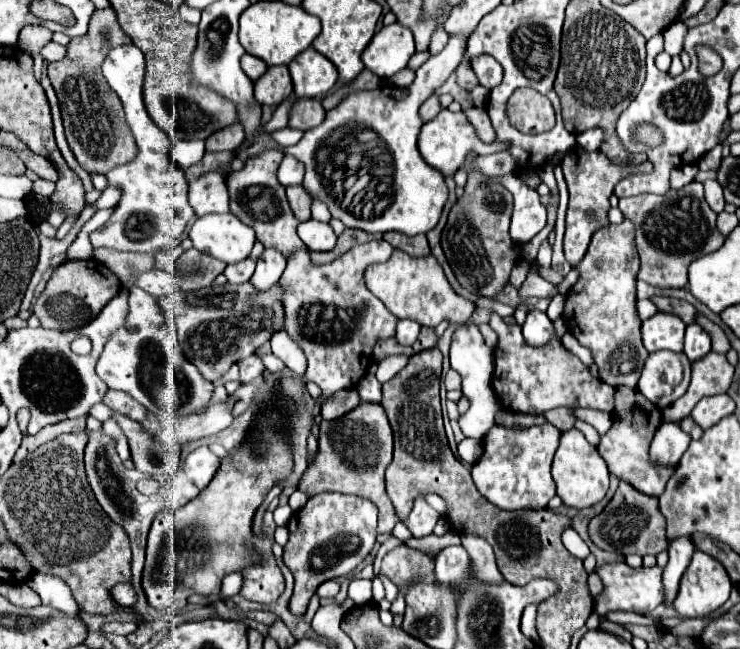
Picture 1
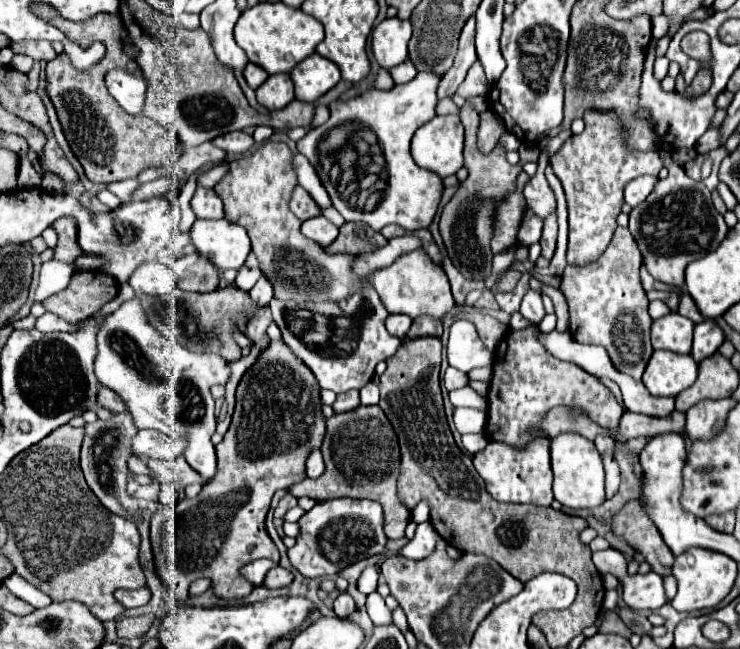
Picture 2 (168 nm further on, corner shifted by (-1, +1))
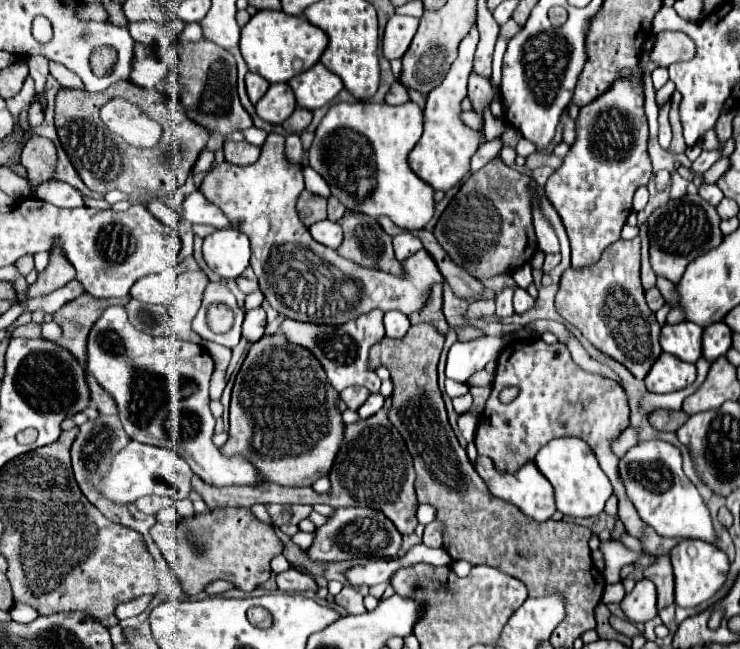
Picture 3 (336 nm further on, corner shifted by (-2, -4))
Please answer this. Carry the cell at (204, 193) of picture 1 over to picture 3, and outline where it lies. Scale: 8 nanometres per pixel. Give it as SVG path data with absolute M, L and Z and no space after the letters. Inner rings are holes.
M199 190L187 196L187 200L181 208L181 214L191 224L209 224L215 228L227 228L229 226L229 220L225 218L225 214L215 204L211 204Z

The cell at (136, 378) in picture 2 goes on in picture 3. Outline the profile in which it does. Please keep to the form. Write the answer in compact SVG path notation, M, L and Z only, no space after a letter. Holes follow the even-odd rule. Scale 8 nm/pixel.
M123 306L107 308L101 318L93 324L87 344L87 372L97 378L97 382L115 398L119 408L121 424L131 440L169 448L179 452L191 470L211 486L233 486L233 484L261 484L261 476L245 458L233 456L225 458L219 448L211 442L215 418L209 410L209 382L215 372L215 360L211 354L197 344L173 340L173 338L155 338L151 334L139 332L127 318Z

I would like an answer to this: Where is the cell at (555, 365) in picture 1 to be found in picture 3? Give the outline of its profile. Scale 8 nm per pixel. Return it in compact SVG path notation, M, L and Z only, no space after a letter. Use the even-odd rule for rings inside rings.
M541 338L539 340L519 340L519 342L511 344L509 348L501 350L501 354L497 358L497 372L495 372L495 380L493 380L493 392L489 396L489 402L487 402L483 414L479 416L479 428L477 428L477 434L475 434L475 446L477 446L477 452L481 456L491 456L499 470L503 470L503 472L515 472L519 466L527 464L527 460L531 462L537 456L537 452L547 442L551 442L553 438L577 436L577 438L585 440L591 446L591 450L597 454L599 466L607 474L607 478L611 480L613 494L619 498L619 520L625 524L625 528L627 528L627 532L631 536L641 538L641 530L643 530L645 524L639 518L633 502L627 500L625 486L623 486L623 482L619 478L619 458L615 458L615 454L611 454L611 448L609 448L609 444L627 426L629 426L627 398L625 398L623 388L615 380L609 380L605 376L581 370L571 360L569 350L561 342L545 344ZM507 386L517 386L519 388L519 396L513 402L503 404L499 400L499 394Z

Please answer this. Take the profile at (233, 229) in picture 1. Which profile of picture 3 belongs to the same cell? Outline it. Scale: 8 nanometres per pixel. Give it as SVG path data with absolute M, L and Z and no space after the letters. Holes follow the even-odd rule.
M215 230L203 240L203 258L221 278L237 278L251 258L251 242L239 230Z

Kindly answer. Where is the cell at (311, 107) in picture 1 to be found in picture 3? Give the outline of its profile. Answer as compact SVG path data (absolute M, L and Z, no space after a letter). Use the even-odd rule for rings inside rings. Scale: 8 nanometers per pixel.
M295 108L295 112L283 122L283 128L293 134L301 134L311 124L311 112L305 108Z

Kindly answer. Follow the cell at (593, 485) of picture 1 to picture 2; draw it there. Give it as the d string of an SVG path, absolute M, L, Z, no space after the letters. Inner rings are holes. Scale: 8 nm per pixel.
M560 433L550 439L550 463L554 471L554 497L564 507L592 509L604 503L604 467L594 441L578 433Z

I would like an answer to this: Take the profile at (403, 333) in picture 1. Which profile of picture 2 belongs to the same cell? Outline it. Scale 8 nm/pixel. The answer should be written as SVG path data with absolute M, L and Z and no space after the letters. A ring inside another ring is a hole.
M402 313L400 315L388 315L388 319L386 319L386 329L394 337L398 337L398 339L404 339L406 337L410 325L412 325L412 319L406 317L406 315L402 315Z

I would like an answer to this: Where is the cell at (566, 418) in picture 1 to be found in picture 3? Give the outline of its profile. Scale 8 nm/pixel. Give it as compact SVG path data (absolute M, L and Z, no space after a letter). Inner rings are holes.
M657 410L653 414L649 414L649 422L655 430L659 432L677 432L679 426L683 426L687 422L687 414L673 412L673 410Z

